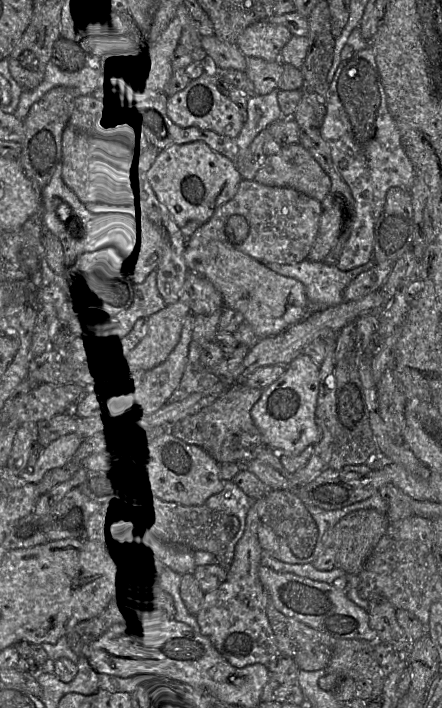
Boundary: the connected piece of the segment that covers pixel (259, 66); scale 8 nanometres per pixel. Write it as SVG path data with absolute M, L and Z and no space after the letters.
M246 57L245 74L254 86L255 95L268 94L278 88L283 72L280 60L267 61L257 57Z

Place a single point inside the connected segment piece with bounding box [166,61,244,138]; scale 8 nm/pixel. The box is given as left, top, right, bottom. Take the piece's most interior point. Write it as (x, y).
(201, 103)

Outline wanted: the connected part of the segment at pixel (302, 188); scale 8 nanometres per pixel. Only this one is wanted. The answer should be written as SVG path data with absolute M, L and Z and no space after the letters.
M300 143L281 146L277 153L266 156L253 180L267 186L291 187L320 202L331 190L329 177Z

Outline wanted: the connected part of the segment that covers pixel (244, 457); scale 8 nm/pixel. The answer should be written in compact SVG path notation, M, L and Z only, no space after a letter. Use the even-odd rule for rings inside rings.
M236 383L212 404L202 408L171 425L166 433L187 443L200 447L218 464L236 462L244 464L255 458L267 447L259 429L254 424L250 411L261 396L261 390Z

